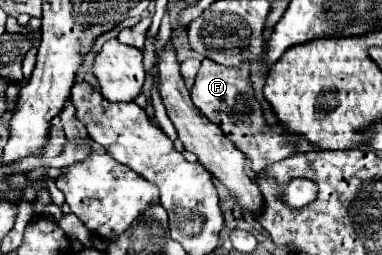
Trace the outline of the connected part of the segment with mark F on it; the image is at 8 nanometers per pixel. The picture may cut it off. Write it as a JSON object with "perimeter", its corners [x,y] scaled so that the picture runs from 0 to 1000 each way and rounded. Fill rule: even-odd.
{"perimeter":[[[534,227],[497,369],[503,369],[503,400],[524,424],[524,439],[550,478],[576,494],[586,510],[586,525],[597,541],[607,541],[607,557],[623,573],[623,588],[644,604],[644,620],[660,635],[660,667],[670,682],[681,682],[702,643],[743,627],[743,620],[764,612],[770,596],[780,604],[780,596],[827,588],[827,573],[812,573],[801,549],[796,557],[791,549],[785,557],[749,549],[759,533],[749,525],[749,510],[733,510],[733,494],[696,494],[696,478],[686,463],[686,431],[681,431],[675,400],[665,392],[665,353],[660,353],[654,290],[649,290],[649,259],[634,259],[634,267],[602,259],[597,267],[597,259],[576,259],[565,243]],[[639,369],[649,369],[649,392],[623,384]]]}

